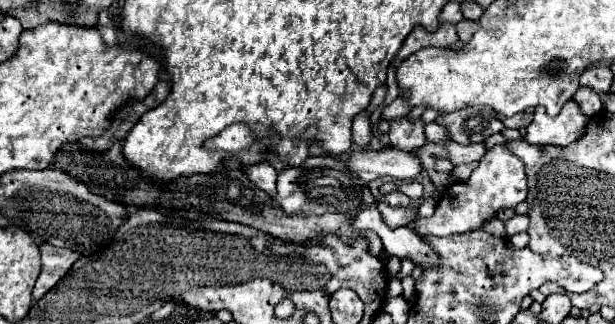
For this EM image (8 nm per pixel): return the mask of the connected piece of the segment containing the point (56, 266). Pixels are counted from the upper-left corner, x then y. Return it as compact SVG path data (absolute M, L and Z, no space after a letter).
M42 243L40 253L42 253L42 273L32 291L34 301L38 301L42 295L46 295L46 291L50 291L80 257L76 251L58 249L50 243Z

